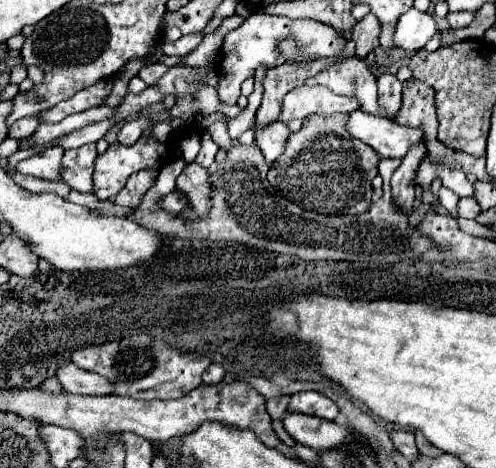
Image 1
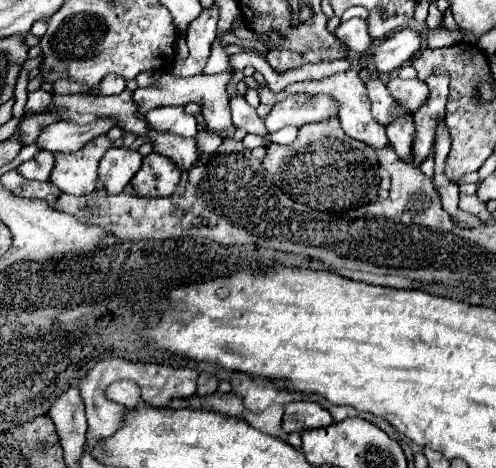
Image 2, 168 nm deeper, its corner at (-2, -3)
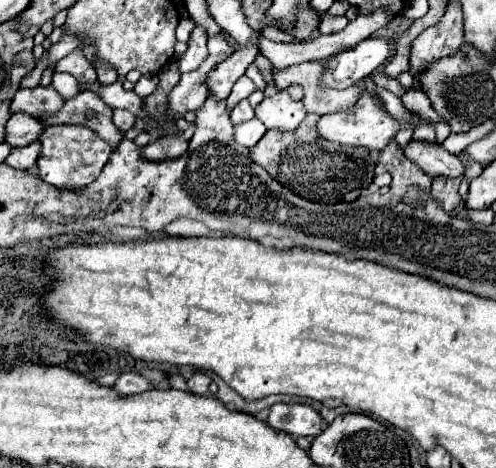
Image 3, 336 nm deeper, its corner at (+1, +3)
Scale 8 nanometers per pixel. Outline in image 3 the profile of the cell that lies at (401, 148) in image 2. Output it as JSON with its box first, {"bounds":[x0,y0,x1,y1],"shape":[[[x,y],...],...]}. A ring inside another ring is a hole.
{"bounds":[402,140,464,176],"shape":[[[410,140],[406,146],[402,146],[404,154],[408,160],[412,160],[416,166],[420,166],[426,174],[434,176],[460,176],[464,172],[464,166],[460,160],[444,150],[440,144],[434,142],[420,142],[420,140]]]}

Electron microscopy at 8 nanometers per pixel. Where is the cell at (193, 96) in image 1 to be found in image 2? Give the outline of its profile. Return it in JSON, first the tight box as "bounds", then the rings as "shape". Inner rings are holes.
{"bounds":[231,96,269,136],"shape":[[[233,96],[231,98],[231,114],[233,114],[233,124],[237,128],[243,128],[243,130],[259,134],[259,136],[269,134],[265,124],[263,124],[263,120],[257,116],[255,108],[249,106],[243,96]]]}

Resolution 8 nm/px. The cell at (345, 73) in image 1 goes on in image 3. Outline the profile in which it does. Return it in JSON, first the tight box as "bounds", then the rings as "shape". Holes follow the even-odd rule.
{"bounds":[208,36,230,54],"shape":[[[214,36],[208,40],[208,50],[210,50],[210,54],[228,54],[230,46],[220,36]]]}

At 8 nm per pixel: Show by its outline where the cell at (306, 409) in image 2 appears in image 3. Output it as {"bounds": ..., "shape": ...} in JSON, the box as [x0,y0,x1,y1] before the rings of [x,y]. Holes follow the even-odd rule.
{"bounds":[266,404,326,436],"shape":[[[274,404],[266,422],[290,436],[316,436],[326,428],[326,422],[310,404]]]}

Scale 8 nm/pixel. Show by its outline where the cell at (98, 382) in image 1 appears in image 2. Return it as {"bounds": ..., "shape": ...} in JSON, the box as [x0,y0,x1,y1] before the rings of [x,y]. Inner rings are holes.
{"bounds":[105,380,141,408],"shape":[[[119,380],[107,388],[105,396],[125,408],[135,408],[139,406],[139,400],[141,400],[141,388],[135,382]]]}

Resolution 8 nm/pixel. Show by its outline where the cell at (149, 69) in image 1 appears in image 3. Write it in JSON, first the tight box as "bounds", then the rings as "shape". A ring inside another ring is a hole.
{"bounds":[263,27,295,43],"shape":[[[266,27],[265,31],[263,32],[263,35],[269,39],[269,40],[275,40],[277,42],[286,42],[286,43],[290,43],[295,41],[294,38],[292,38],[292,36],[290,36],[289,34],[286,34],[285,32],[276,29],[275,27]],[[268,29],[269,29],[269,34],[268,35]],[[267,30],[267,31],[266,31]]]}

